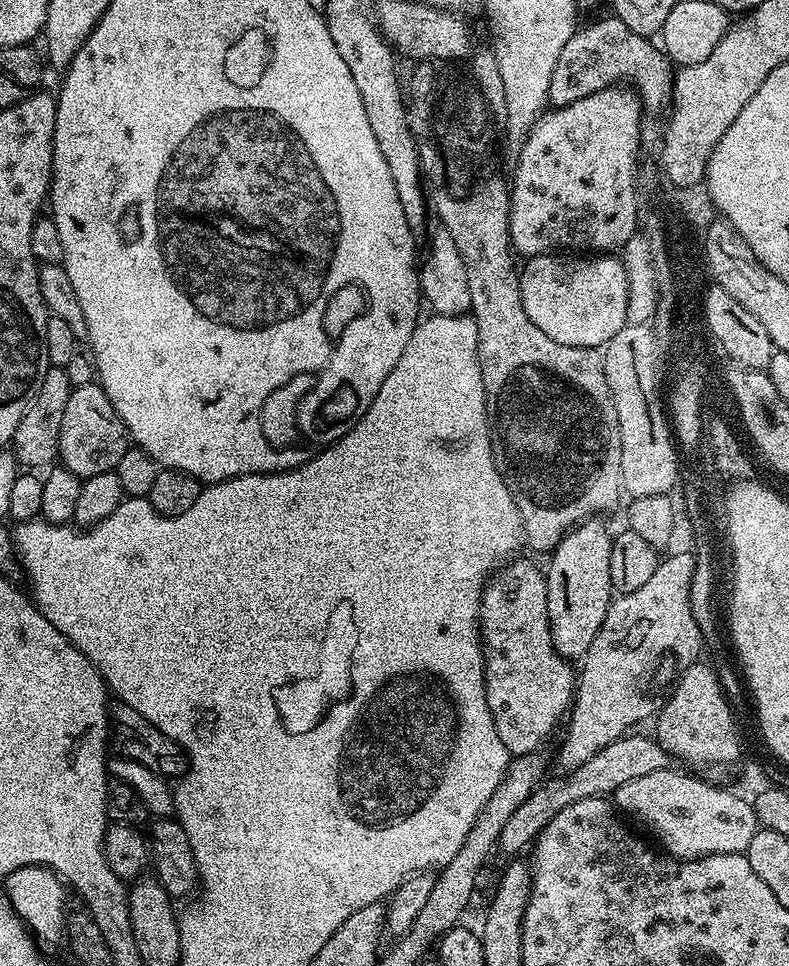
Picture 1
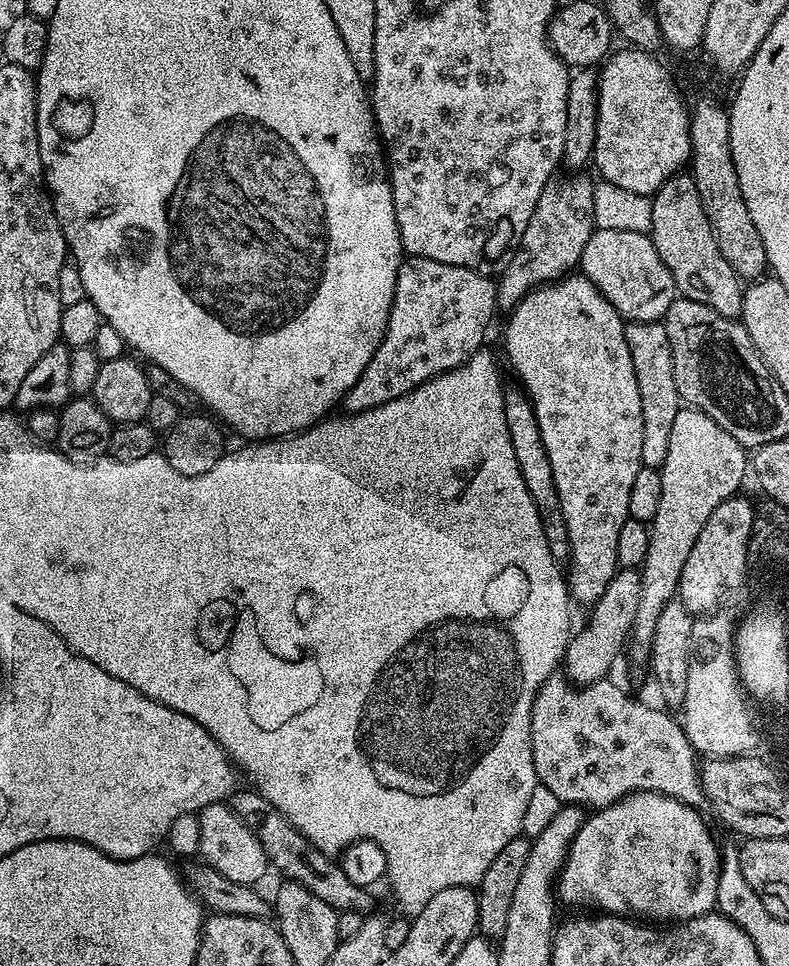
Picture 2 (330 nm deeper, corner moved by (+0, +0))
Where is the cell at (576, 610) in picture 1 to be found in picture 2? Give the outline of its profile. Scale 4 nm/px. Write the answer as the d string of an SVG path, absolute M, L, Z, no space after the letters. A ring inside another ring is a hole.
M569 274L559 280L552 281L550 284L544 284L532 292L526 293L517 302L516 307L507 313L507 316L508 321L504 324L504 356L508 359L509 366L516 371L517 378L520 379L519 387L528 393L528 398L534 406L534 414L538 418L538 430L542 430L542 442L546 442L546 454L550 454L550 467L554 470L554 486L558 486L558 502L562 502L562 518L566 518L566 534L570 538L570 559L566 564L568 594L575 603L577 600L580 604L591 606L596 603L598 598L602 598L602 590L606 590L610 578L614 578L614 574L618 570L618 533L622 531L622 522L626 522L630 518L628 514L630 510L630 489L634 482L634 477L638 475L638 470L642 467L642 394L638 394L638 378L634 374L634 358L630 358L630 346L626 346L626 334L624 333L626 321L624 317L618 314L618 310L614 310L614 306L610 302L606 302L606 298L596 289L594 282L587 280L583 274Z

